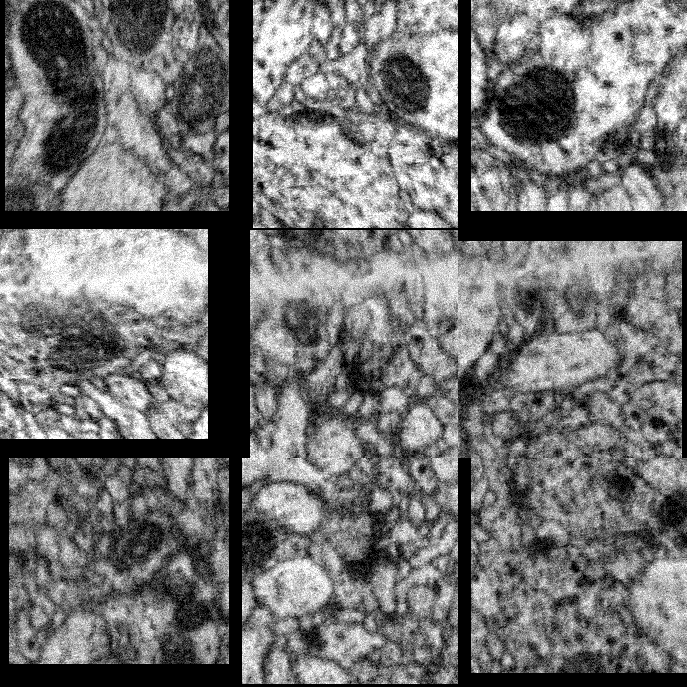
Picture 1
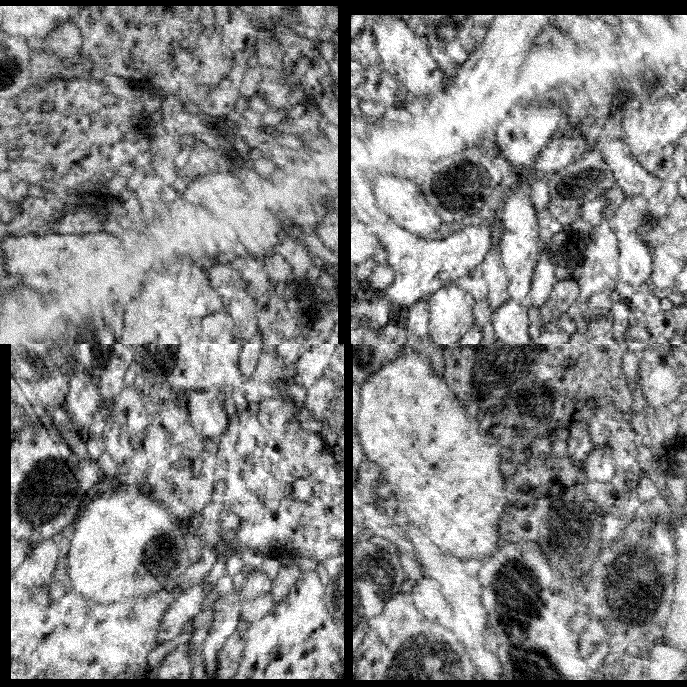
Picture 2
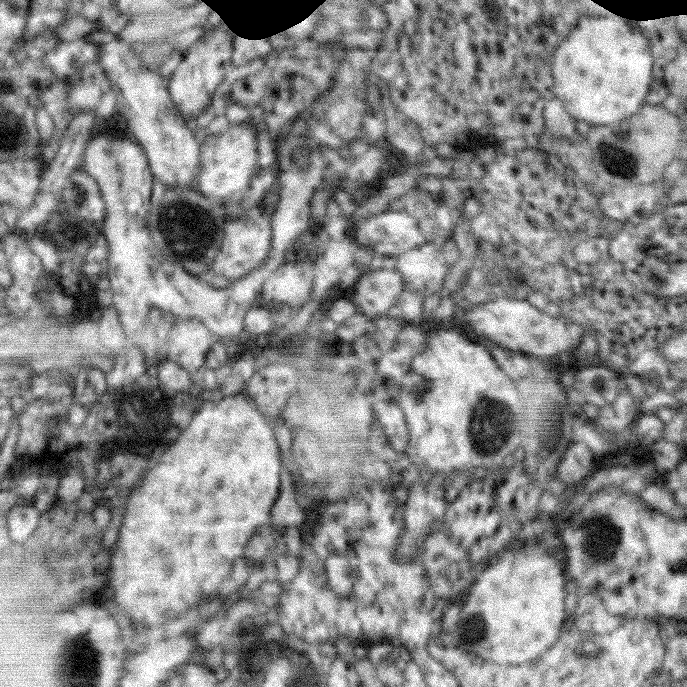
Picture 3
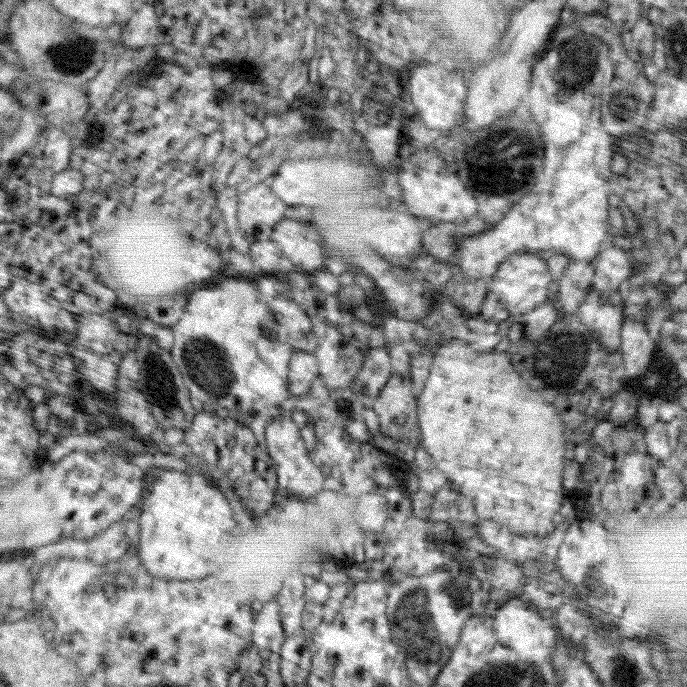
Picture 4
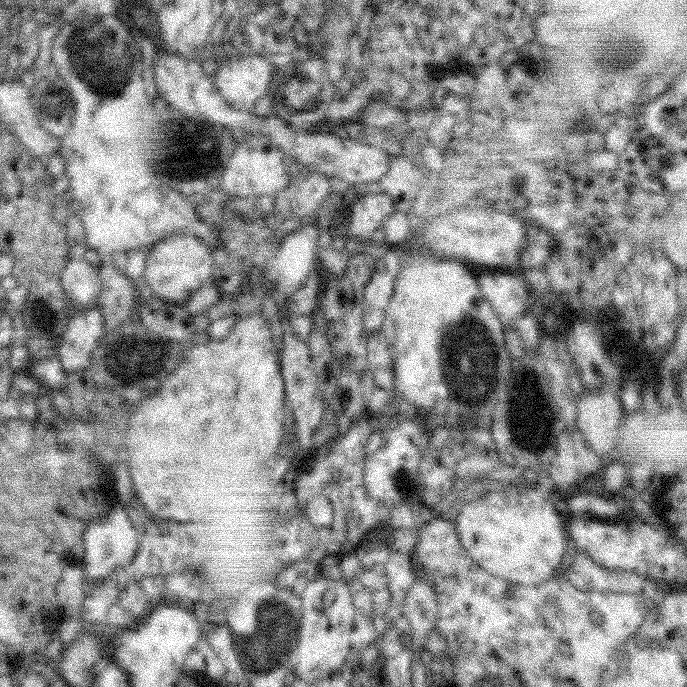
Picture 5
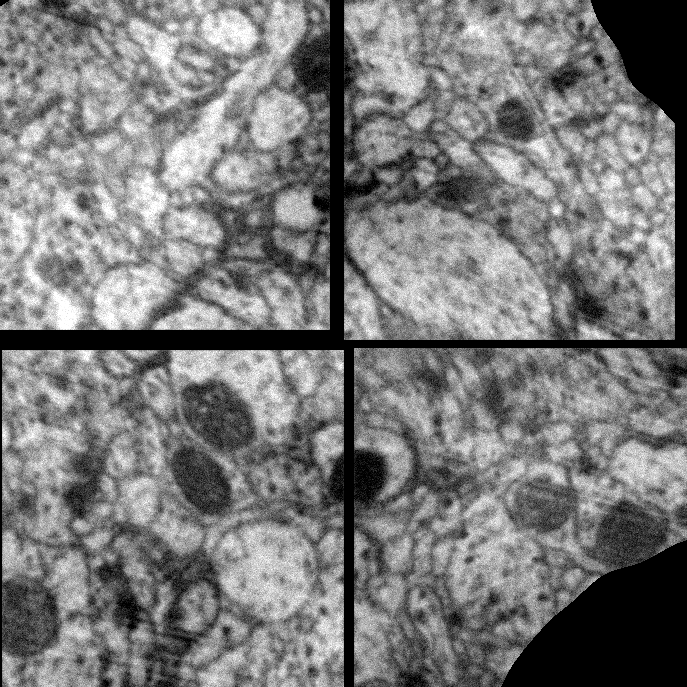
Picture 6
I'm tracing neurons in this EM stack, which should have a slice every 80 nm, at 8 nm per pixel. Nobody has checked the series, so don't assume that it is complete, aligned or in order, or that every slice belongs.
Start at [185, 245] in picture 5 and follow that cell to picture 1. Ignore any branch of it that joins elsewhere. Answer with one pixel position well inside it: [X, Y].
[187, 382]

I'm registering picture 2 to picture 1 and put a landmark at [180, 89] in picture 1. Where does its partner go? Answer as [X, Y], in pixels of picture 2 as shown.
[388, 590]

